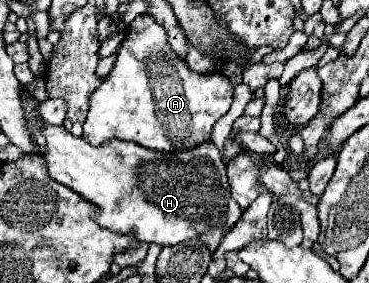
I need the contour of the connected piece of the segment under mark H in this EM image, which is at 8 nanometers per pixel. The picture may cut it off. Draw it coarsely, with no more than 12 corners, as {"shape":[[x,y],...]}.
{"shape":[[46,124],[50,178],[136,240],[200,238],[214,252],[242,216],[212,142],[156,152],[92,146]]}

